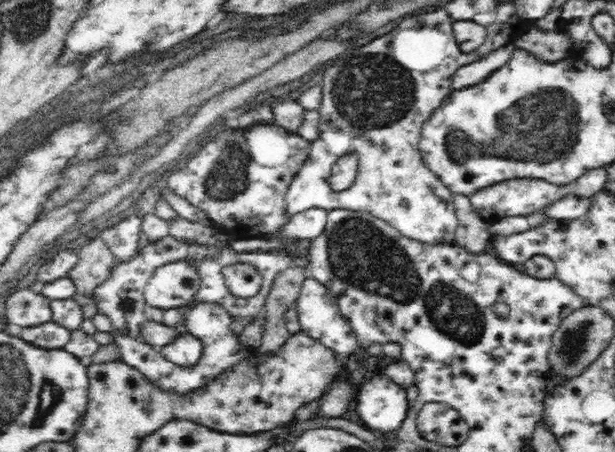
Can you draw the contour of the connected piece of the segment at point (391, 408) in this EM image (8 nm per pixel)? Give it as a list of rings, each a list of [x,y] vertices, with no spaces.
[[[385,372],[355,386],[356,412],[366,426],[390,432],[397,430],[409,409],[407,389],[392,382]]]

